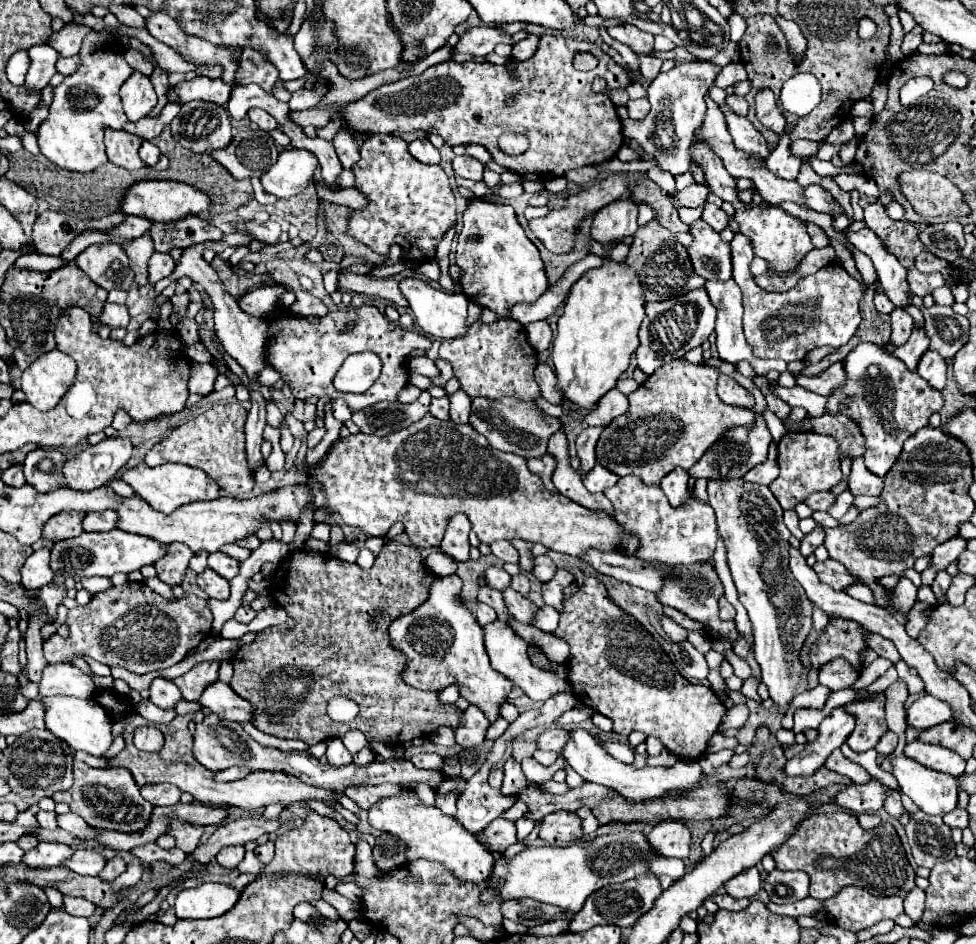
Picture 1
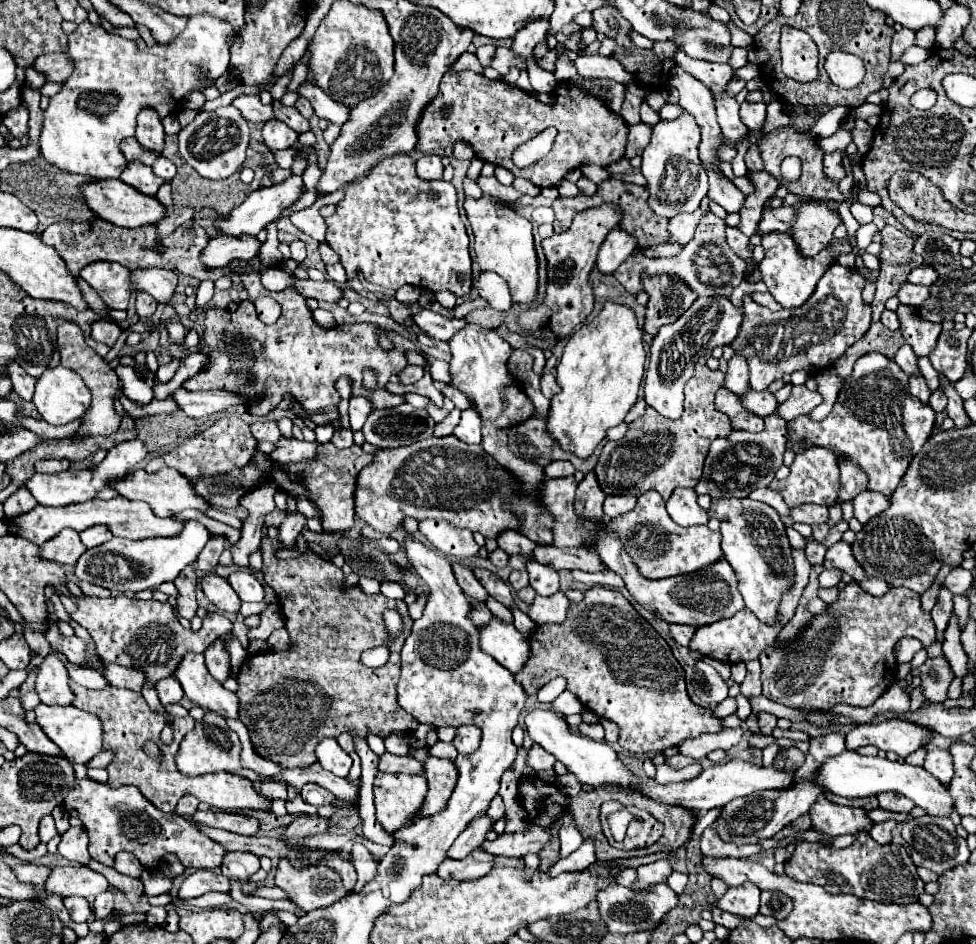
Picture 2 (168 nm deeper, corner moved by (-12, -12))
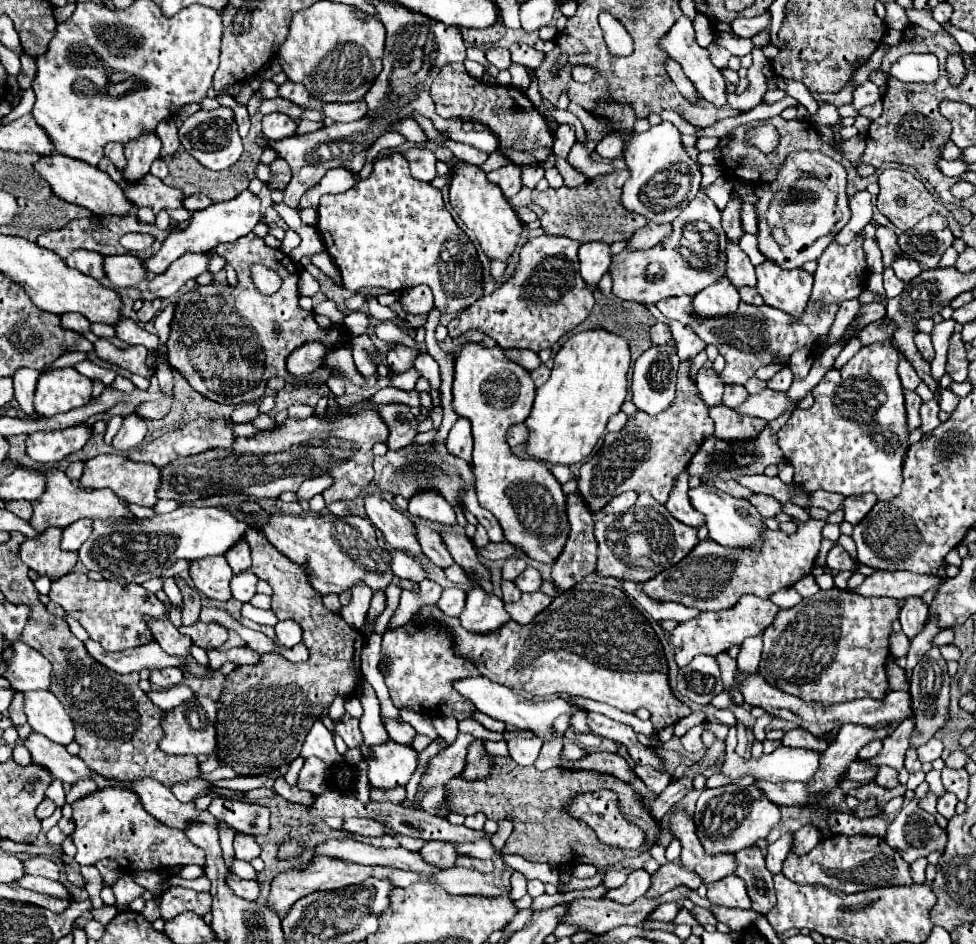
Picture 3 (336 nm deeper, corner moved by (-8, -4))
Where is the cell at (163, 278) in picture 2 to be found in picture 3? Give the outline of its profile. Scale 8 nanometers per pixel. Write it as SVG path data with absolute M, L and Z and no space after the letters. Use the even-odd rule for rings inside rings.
M132 254L106 256L104 270L106 270L108 280L118 288L130 288L130 286L138 286L140 282L148 282L148 272L146 272L144 260L140 260Z

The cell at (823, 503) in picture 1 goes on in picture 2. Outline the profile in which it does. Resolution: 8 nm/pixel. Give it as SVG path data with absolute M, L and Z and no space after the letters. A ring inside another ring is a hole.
M804 504L798 508L790 508L788 516L780 516L780 520L786 526L792 526L796 522L804 522L804 524L818 524L818 522L826 522L828 520L828 508L826 506L818 506L818 504Z

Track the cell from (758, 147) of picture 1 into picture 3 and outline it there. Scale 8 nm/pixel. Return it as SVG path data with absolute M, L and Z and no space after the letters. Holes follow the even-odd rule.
M682 16L682 18L672 26L672 30L668 32L668 36L666 36L660 44L662 44L662 48L670 54L670 58L674 58L674 60L684 68L686 76L694 82L694 86L698 88L698 94L700 94L704 100L708 100L710 104L714 104L714 106L718 106L718 108L728 106L728 104L726 104L726 80L724 80L724 76L722 76L722 70L712 64L708 48L698 46L696 36L694 36L694 26L688 16Z

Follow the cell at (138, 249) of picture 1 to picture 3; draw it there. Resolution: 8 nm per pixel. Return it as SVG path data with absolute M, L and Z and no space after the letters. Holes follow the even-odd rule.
M144 300L142 308L138 310L138 320L140 320L140 322L148 322L148 320L152 320L152 318L158 314L158 310L160 310L160 308L162 308L160 300L154 300L154 302Z

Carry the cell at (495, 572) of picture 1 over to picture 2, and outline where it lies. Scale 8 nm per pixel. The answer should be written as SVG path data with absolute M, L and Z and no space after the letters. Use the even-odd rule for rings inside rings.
M512 570L510 584L512 584L514 590L520 590L520 588L528 586L528 572L526 570Z

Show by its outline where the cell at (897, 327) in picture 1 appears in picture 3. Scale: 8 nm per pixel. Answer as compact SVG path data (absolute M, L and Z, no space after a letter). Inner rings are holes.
M900 354L900 362L898 362L898 376L900 376L904 388L912 388L912 390L914 390L914 388L920 384L918 374L914 372L910 360L906 360L902 354Z

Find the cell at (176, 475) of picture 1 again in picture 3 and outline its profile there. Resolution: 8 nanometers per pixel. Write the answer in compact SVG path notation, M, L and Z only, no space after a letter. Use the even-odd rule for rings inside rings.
M102 454L102 456L94 456L86 460L86 468L80 478L80 484L84 488L94 488L94 490L110 488L112 492L116 492L122 500L130 504L154 508L158 500L158 484L162 484L162 476L160 476L160 470L154 468L154 464L132 462L132 460L126 460L126 456L122 454Z

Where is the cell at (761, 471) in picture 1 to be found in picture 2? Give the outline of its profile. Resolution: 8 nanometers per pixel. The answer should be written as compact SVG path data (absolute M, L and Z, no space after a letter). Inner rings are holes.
M758 488L758 490L752 490L752 492L748 494L748 498L766 502L768 506L772 506L772 508L774 508L781 516L788 516L788 514L790 514L790 509L784 504L782 496L778 496L778 492L774 492L774 490L770 490L770 488Z

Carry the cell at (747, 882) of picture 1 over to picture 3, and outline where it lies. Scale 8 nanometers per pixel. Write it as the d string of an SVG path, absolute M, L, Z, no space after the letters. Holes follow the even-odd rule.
M726 876L714 884L708 884L708 900L714 906L750 908L746 882L740 876Z

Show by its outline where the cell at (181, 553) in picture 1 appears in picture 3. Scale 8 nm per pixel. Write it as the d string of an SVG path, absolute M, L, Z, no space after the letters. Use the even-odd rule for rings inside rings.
M176 574L174 580L176 580L176 584L178 584L178 588L180 588L182 596L184 596L184 600L182 600L182 624L190 626L190 624L194 624L198 620L198 614L200 614L200 608L202 608L200 596L198 596L198 592L194 588L190 588L184 582L184 578L180 574Z

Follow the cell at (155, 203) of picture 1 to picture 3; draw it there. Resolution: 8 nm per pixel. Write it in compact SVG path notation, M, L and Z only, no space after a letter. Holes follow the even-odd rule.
M50 154L44 156L38 164L36 164L38 174L52 186L54 194L70 204L88 208L90 212L94 212L96 216L104 216L104 214L112 214L112 216L126 216L126 212L130 212L134 206L130 204L130 200L126 200L120 184L116 184L106 172L102 172L96 166L90 166L82 160L74 160L74 158L66 158L62 154Z

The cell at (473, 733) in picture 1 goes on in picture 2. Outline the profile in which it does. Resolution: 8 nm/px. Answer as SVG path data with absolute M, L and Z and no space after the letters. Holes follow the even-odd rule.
M458 726L452 744L460 754L470 754L470 752L478 750L478 736L480 736L478 728L474 728L474 726Z

